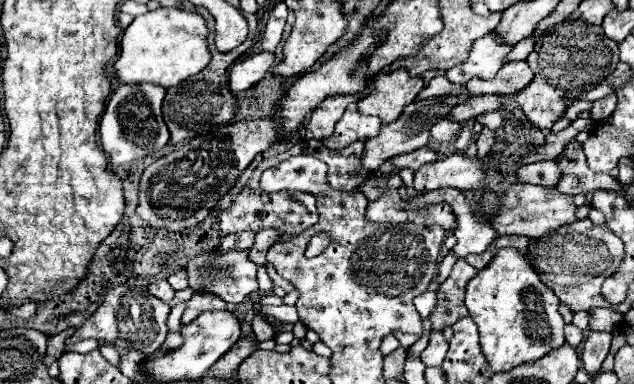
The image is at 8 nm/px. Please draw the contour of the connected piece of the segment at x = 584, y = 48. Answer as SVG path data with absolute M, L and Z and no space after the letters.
M564 20L534 44L526 62L534 70L534 80L514 98L530 122L540 128L552 128L556 116L566 112L564 96L580 96L614 72L618 64L618 46L604 36L602 26L588 26L584 20Z

